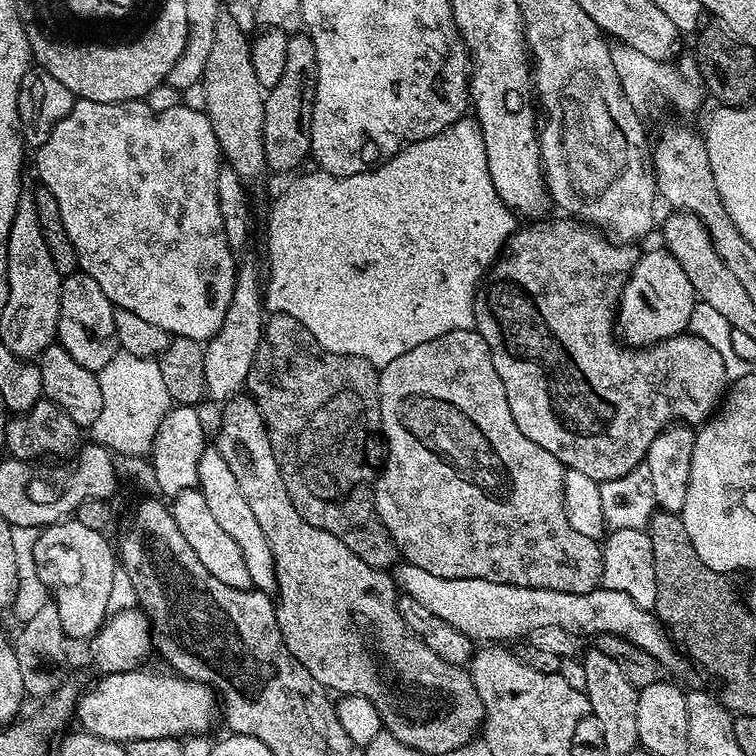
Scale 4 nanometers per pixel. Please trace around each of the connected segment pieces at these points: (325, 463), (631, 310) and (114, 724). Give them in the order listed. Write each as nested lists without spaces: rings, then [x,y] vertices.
[[[274,312],[265,319],[261,344],[258,346],[253,365],[250,366],[246,388],[256,405],[260,407],[264,424],[268,428],[270,446],[274,450],[274,458],[282,470],[282,478],[286,482],[286,486],[292,484],[292,488],[296,488],[296,484],[308,484],[308,488],[316,488],[316,496],[324,496],[324,500],[328,500],[328,496],[340,496],[340,492],[348,492],[348,488],[352,488],[352,492],[356,492],[356,488],[365,488],[370,484],[368,443],[372,440],[372,431],[377,431],[380,423],[380,373],[377,365],[366,362],[366,358],[343,356],[326,350],[317,342],[314,334],[310,334],[310,330],[306,330],[306,326],[302,326],[302,322],[298,322],[298,318],[290,318],[290,314]]]
[[[657,246],[653,252],[641,251],[620,295],[616,314],[619,339],[625,345],[638,349],[687,333],[697,301],[694,286],[690,278],[686,278],[686,270],[682,270],[667,250]]]
[[[144,671],[109,672],[101,675],[93,688],[81,691],[74,713],[75,719],[80,719],[79,727],[98,738],[127,746],[142,738],[180,738],[204,730],[200,728],[215,716],[217,719],[218,697],[207,684],[175,674],[155,676]]]

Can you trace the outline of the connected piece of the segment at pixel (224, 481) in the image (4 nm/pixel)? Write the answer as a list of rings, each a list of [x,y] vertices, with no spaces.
[[[215,446],[205,447],[202,458],[198,462],[199,490],[202,498],[206,498],[210,511],[214,513],[214,519],[222,525],[222,530],[234,538],[238,550],[242,550],[242,559],[246,562],[252,588],[263,589],[271,585],[276,578],[274,570],[274,554],[270,554],[270,542],[266,542],[266,534],[262,534],[262,526],[254,519],[254,513],[250,511],[250,505],[246,498],[242,498],[242,489],[238,487],[238,481],[234,479],[234,473],[226,458],[222,458],[220,451]]]

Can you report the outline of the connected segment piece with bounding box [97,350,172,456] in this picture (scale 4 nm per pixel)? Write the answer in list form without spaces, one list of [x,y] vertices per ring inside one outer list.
[[[120,350],[97,376],[102,396],[108,396],[108,412],[116,412],[116,420],[112,420],[108,428],[140,428],[140,453],[147,455],[162,418],[172,406],[159,363],[151,357]]]

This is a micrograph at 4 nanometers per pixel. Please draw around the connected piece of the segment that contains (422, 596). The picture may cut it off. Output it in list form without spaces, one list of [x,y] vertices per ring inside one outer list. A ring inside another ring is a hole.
[[[407,562],[401,565],[394,576],[399,589],[474,642],[504,644],[506,640],[523,639],[541,627],[557,626],[570,633],[576,628],[576,594],[572,591],[514,586],[480,578],[442,578]]]

